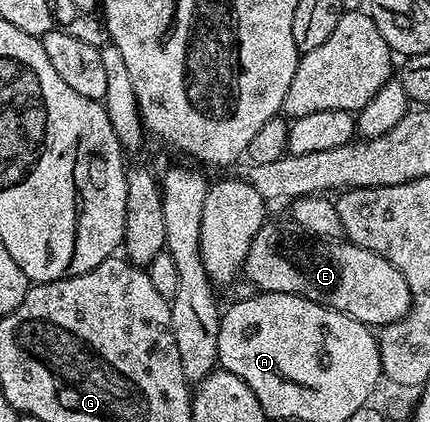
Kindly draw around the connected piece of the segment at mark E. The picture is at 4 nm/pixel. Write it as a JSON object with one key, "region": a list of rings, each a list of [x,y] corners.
{"region":[[[287,220],[271,221],[264,221],[257,236],[253,236],[245,263],[245,274],[251,277],[255,288],[269,294],[292,294],[313,300],[372,328],[393,324],[410,312],[409,284],[405,284],[405,276],[383,254],[346,240],[315,238]]]}

